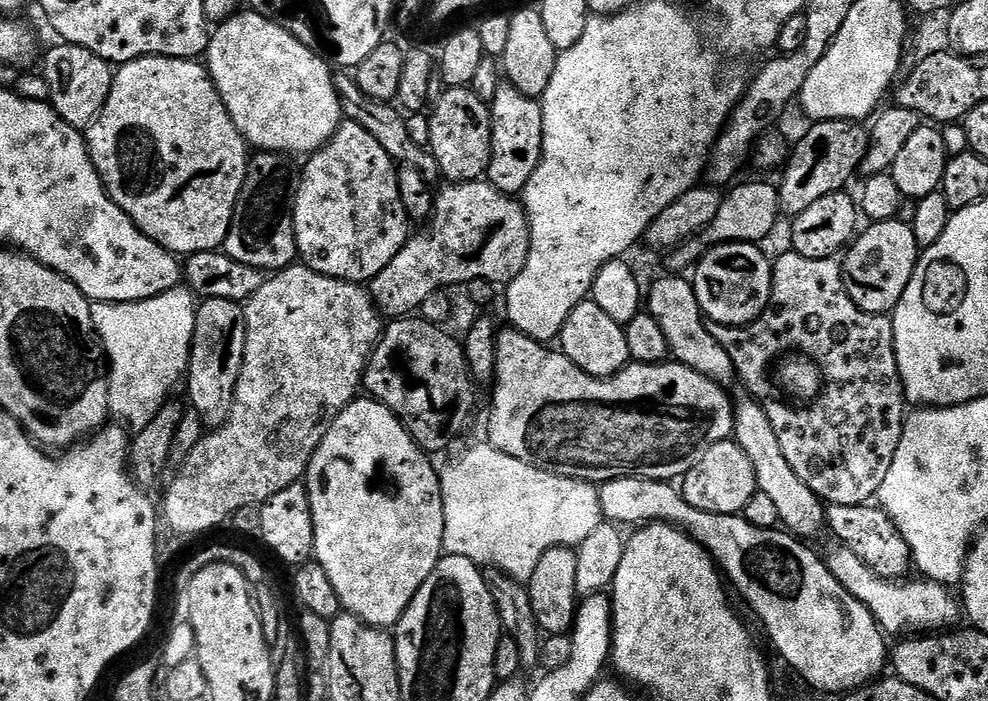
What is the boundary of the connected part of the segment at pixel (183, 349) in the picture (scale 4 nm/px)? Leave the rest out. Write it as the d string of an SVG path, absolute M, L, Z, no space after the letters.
M187 286L171 288L154 298L129 304L92 304L92 321L110 369L108 407L111 415L125 420L120 422L129 429L150 426L176 383L185 379L188 360L192 357L197 307L197 297Z

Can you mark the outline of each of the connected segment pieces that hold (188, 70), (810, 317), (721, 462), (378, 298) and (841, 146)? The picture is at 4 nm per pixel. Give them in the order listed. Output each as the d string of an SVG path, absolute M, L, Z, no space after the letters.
M143 56L128 64L119 65L112 81L112 93L109 94L98 117L99 124L100 143L91 145L92 161L95 162L95 168L99 170L100 178L112 201L135 220L137 228L145 232L151 240L157 240L169 252L184 258L193 256L196 252L214 252L221 249L229 234L237 200L240 197L240 188L244 185L244 179L248 173L250 145L230 118L224 100L216 89L216 83L212 80L207 67L196 60L179 60L173 56Z
M794 250L787 251L775 257L772 300L760 319L747 326L716 326L712 333L726 354L730 354L736 376L744 379L745 386L753 392L749 393L756 398L767 394L768 367L779 356L799 354L818 365L827 387L813 408L791 408L780 400L772 400L763 405L764 413L768 415L770 426L774 426L778 446L782 446L782 454L786 462L790 462L790 470L798 474L798 478L820 501L825 505L838 506L867 504L886 482L906 423L904 384L898 370L893 321L887 315L863 312L848 297L846 272L842 264L840 268L839 259L815 260L799 256Z
M726 439L711 444L704 455L697 460L695 468L690 469L682 477L682 493L684 500L698 510L710 511L714 514L740 514L758 495L756 471L739 444Z
M483 179L452 182L441 192L435 193L434 211L430 216L432 229L428 236L409 239L404 249L396 255L378 274L370 281L372 298L376 307L392 318L404 318L415 313L426 298L440 289L452 290L455 284L465 286L472 279L492 280L497 286L507 285L526 266L528 257L533 251L532 230L527 212L523 203L515 195L500 192L496 187Z
M822 120L811 125L812 129L797 142L796 148L791 151L786 167L783 169L784 181L779 181L778 191L780 194L780 207L785 213L789 212L789 217L794 218L806 206L814 206L818 198L826 198L826 194L845 191L855 174L856 168L861 167L862 158L868 155L870 147L870 132L863 123L849 122L846 120Z

